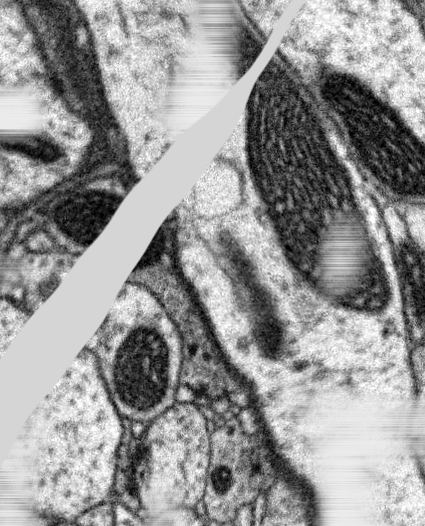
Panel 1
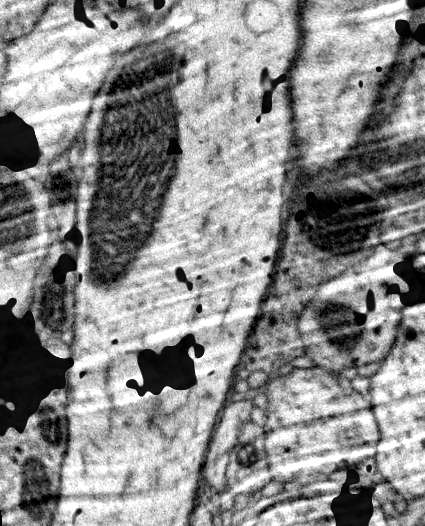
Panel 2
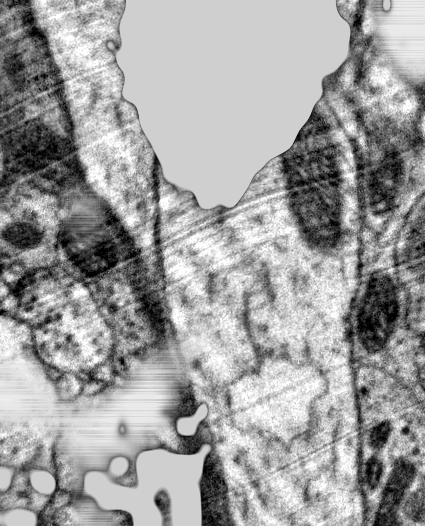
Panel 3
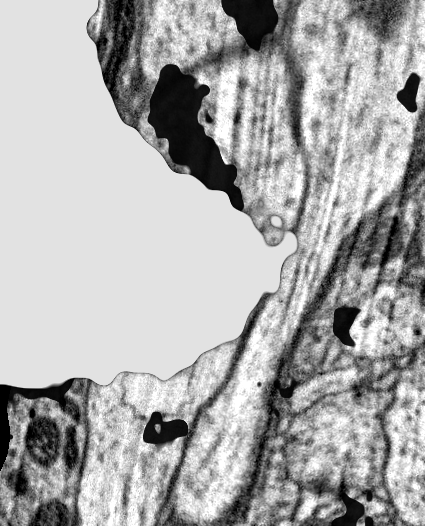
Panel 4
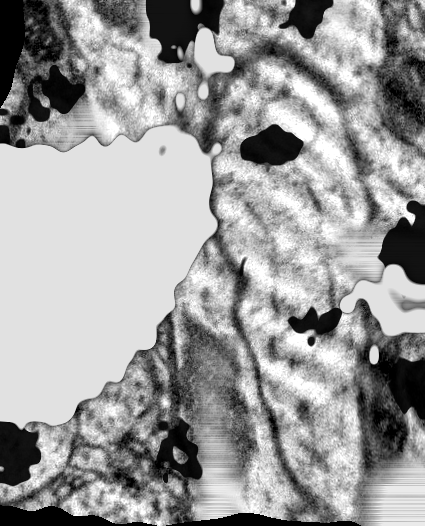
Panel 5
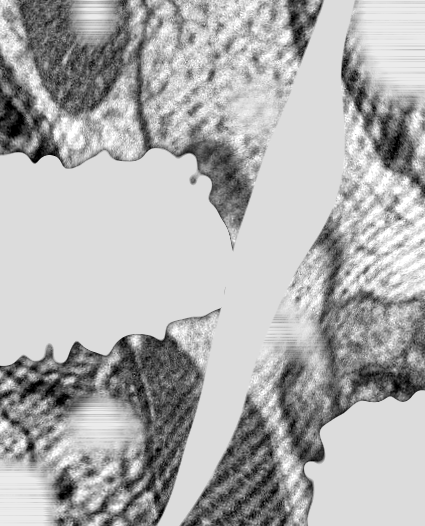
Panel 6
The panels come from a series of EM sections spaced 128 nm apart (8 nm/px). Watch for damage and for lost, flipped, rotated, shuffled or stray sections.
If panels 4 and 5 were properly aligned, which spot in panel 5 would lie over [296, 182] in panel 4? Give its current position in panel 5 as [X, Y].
[198, 125]

